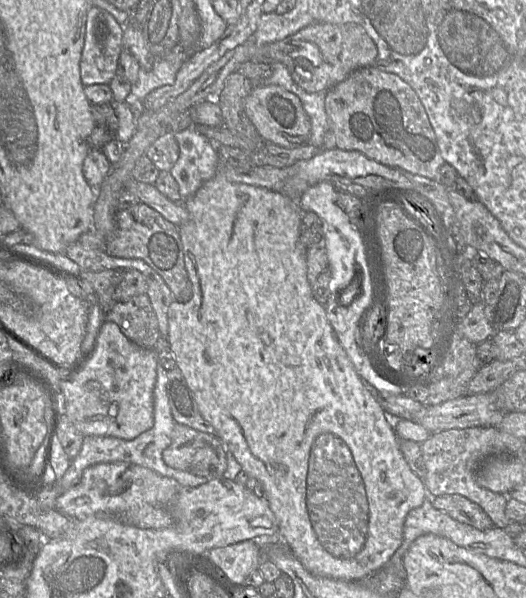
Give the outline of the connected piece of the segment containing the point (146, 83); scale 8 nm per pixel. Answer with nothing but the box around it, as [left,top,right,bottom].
[125,45,189,106]

